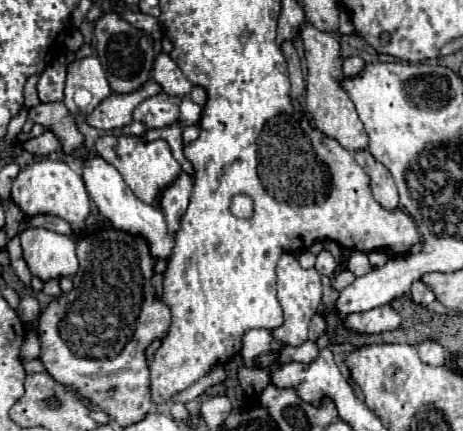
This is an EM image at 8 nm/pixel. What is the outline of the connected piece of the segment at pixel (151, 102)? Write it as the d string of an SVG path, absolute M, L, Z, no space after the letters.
M159 92L143 100L133 110L133 120L145 124L147 128L167 128L179 120L179 104L179 98Z

